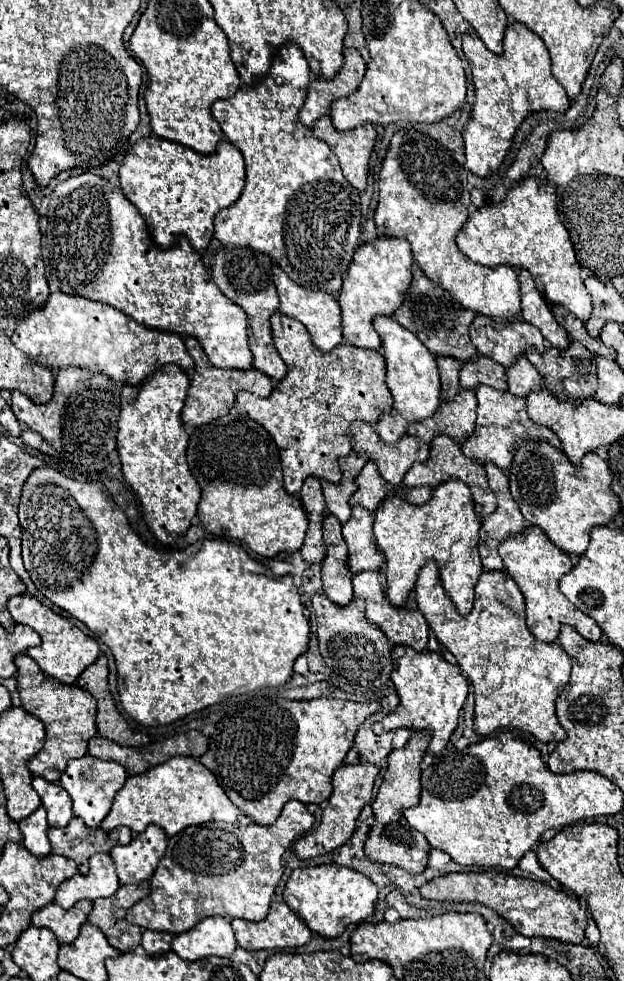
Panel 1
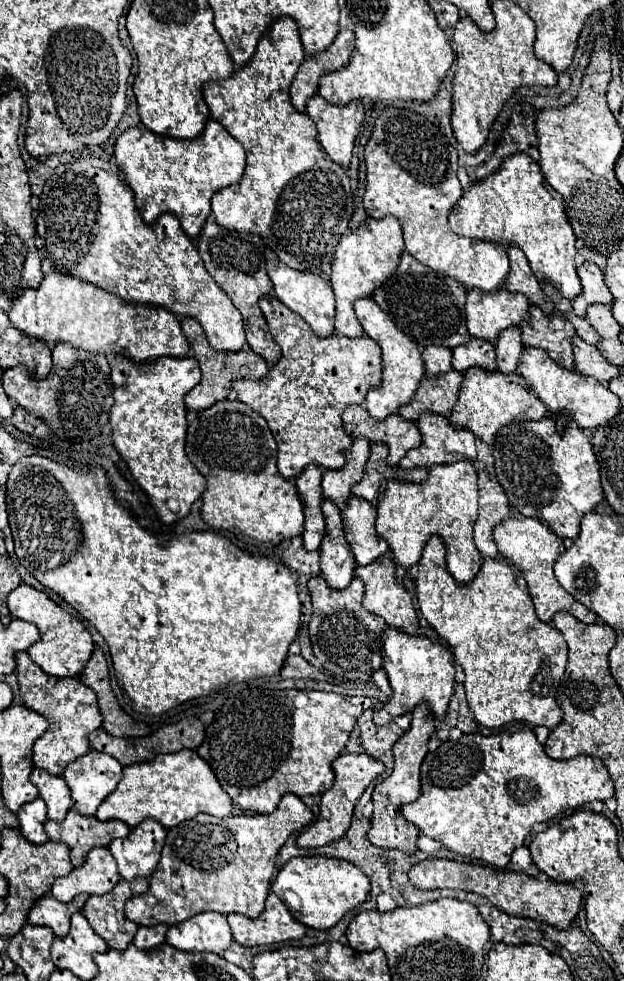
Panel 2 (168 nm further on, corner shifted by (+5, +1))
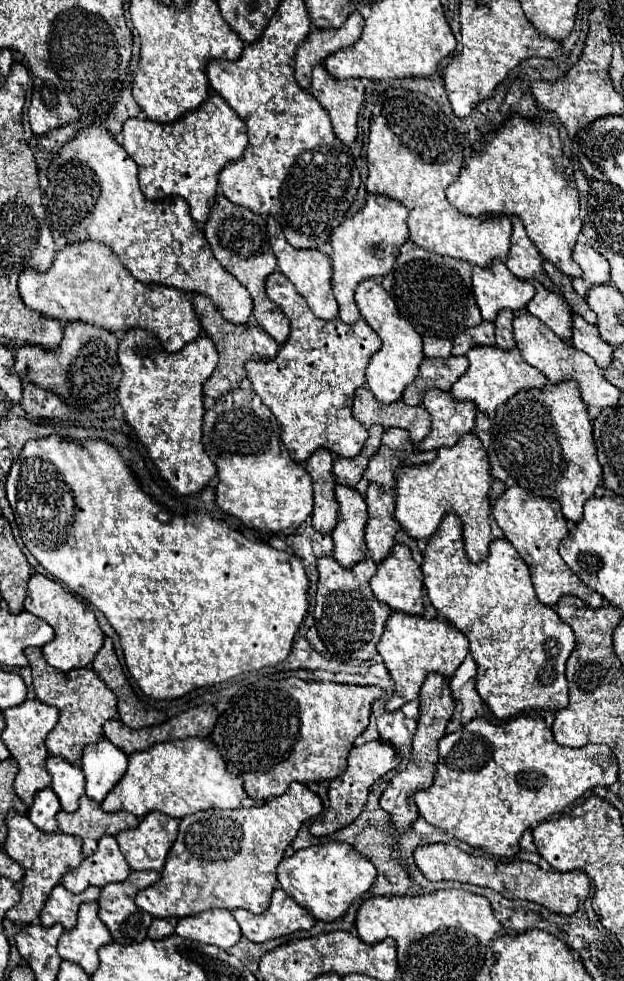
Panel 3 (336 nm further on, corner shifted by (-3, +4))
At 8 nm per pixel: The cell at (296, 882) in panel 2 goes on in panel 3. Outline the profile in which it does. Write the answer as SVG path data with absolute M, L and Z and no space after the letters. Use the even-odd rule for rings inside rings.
M331 841L295 851L277 867L281 889L287 891L301 907L305 907L319 921L335 921L345 915L351 901L369 891L375 881L375 865L347 843Z

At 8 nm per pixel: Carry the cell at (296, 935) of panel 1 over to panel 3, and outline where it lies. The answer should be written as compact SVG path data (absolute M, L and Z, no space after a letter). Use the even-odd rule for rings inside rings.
M283 889L273 891L271 905L265 913L253 915L247 909L235 909L233 915L241 927L241 933L255 943L263 943L301 929L311 929L315 925L313 915L299 907Z

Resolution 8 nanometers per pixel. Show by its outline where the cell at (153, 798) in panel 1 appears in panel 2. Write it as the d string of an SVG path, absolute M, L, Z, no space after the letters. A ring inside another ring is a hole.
M179 750L175 754L161 754L151 762L139 762L123 768L123 778L117 788L101 802L97 818L121 820L135 828L145 818L155 818L161 826L173 828L197 814L211 814L217 818L231 816L233 802L217 782L209 764L195 750Z

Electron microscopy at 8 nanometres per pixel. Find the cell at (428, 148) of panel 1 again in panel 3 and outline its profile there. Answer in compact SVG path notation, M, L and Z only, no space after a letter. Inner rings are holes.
M401 87L385 89L371 115L367 149L367 191L383 193L409 209L411 239L439 255L465 259L471 265L489 267L493 259L505 261L511 245L511 221L505 215L463 215L445 197L445 189L457 179L463 165L463 135L443 113L437 101L419 91Z

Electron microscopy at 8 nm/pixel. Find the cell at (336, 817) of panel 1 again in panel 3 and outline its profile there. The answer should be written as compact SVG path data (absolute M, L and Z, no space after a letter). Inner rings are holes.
M367 741L359 747L353 747L349 753L349 759L347 759L347 771L343 775L339 775L337 779L333 779L329 785L329 809L327 809L325 817L311 823L311 827L309 827L311 835L315 835L315 837L331 835L331 833L347 827L349 823L353 823L357 819L357 815L363 811L363 805L367 803L369 787L379 777L383 777L387 771L395 769L399 765L399 761L401 761L399 753L389 743L383 743L383 741Z

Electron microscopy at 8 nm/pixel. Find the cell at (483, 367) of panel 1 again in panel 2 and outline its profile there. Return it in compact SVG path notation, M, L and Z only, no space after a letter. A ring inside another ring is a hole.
M471 338L467 344L453 348L453 368L457 372L465 372L471 366L485 368L487 372L497 370L495 364L495 346L485 340Z

